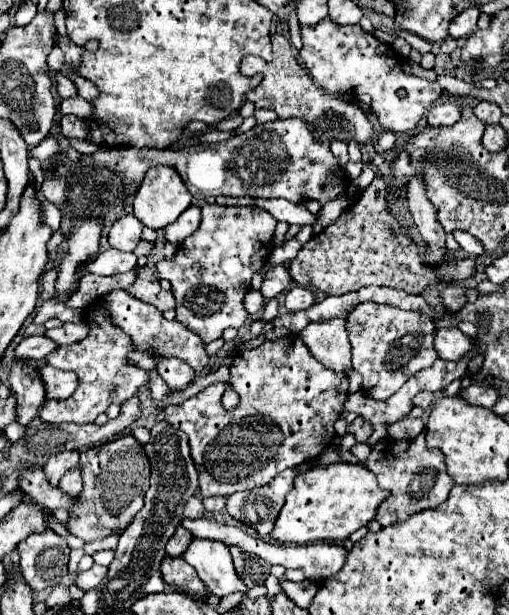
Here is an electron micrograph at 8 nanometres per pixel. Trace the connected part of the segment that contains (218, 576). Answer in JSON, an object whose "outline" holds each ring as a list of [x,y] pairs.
{"outline":[[[193,538],[181,558],[195,568],[211,596],[223,598],[237,590],[241,592],[249,590],[235,574],[229,548],[219,540]]]}

